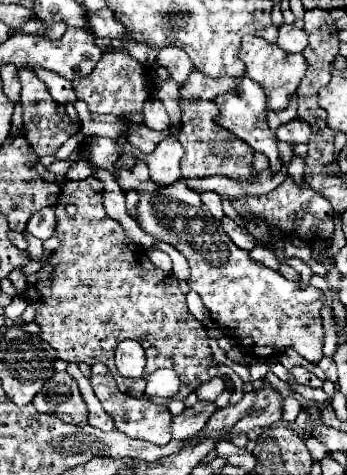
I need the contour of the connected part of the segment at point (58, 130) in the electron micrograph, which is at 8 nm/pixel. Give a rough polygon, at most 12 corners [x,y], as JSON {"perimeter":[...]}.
{"perimeter":[[20,68],[24,136],[52,156],[80,122],[58,114],[46,84]]}

